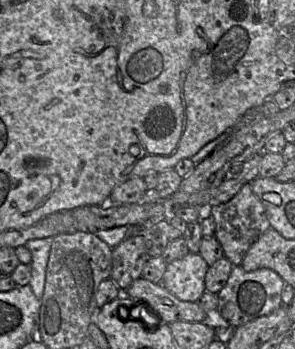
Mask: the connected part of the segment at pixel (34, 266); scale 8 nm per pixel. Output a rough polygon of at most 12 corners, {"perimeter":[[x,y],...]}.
{"perimeter":[[53,238],[32,239],[31,279],[28,285],[39,300]]}

